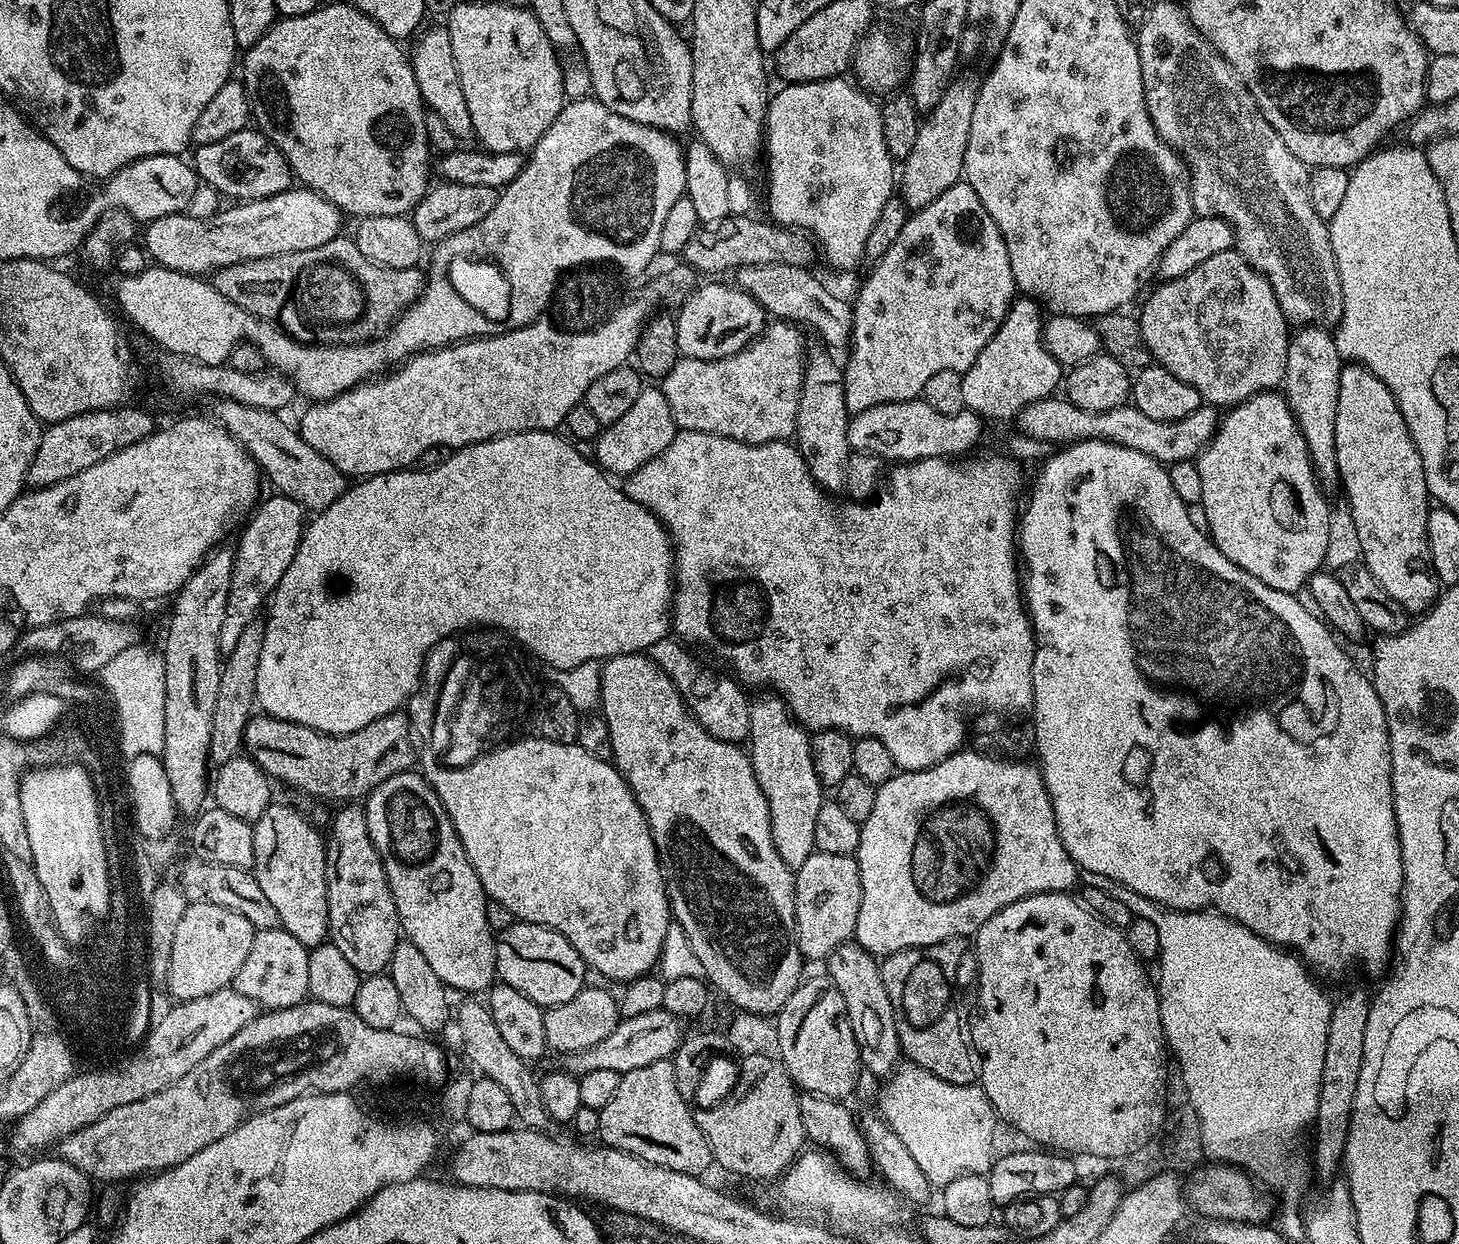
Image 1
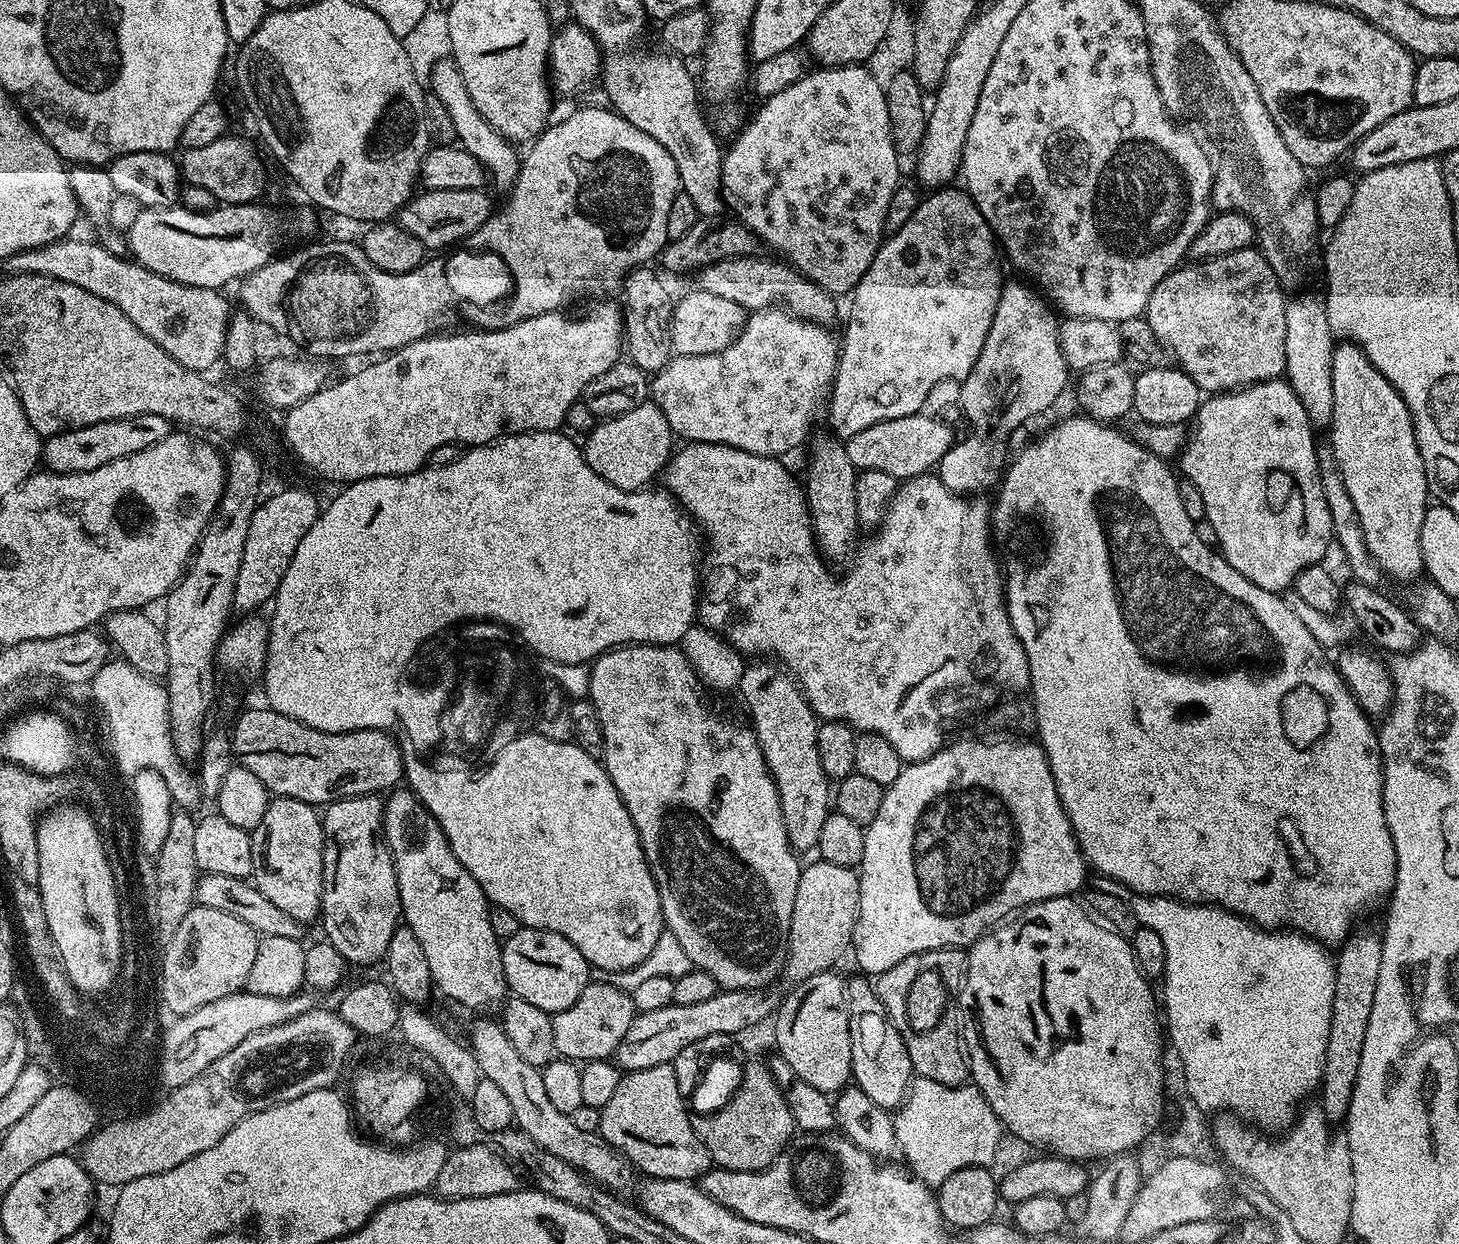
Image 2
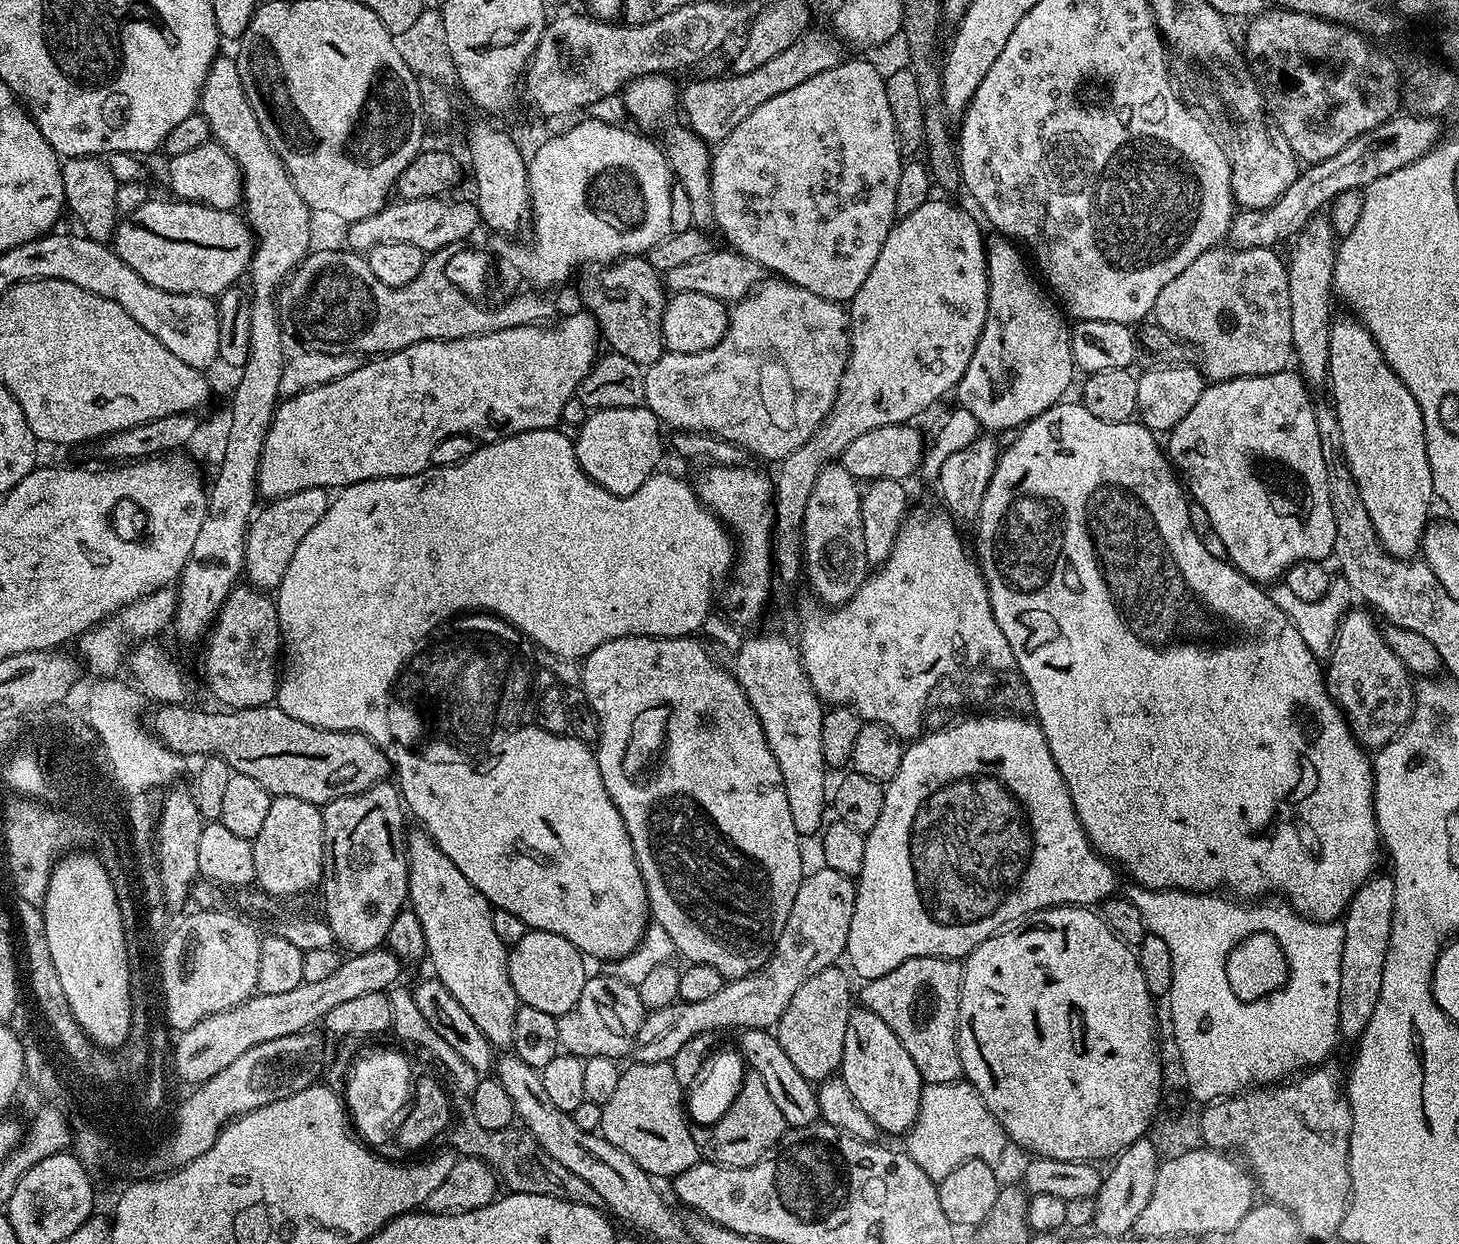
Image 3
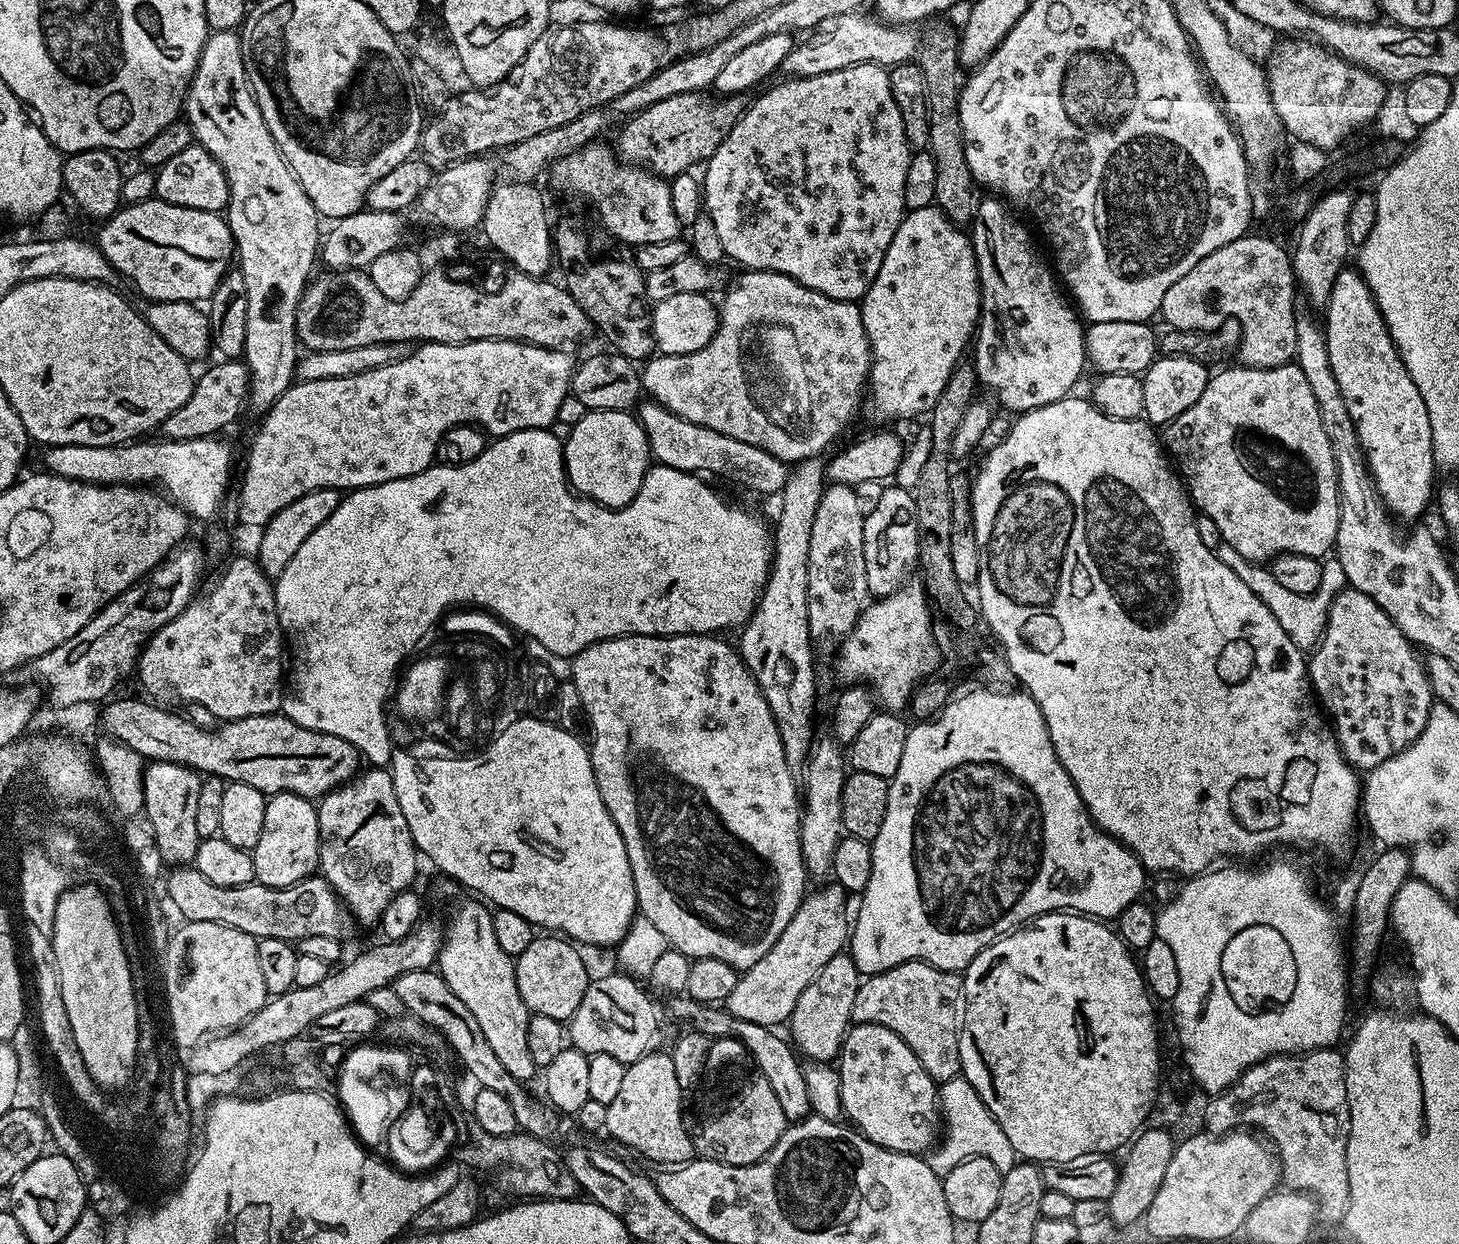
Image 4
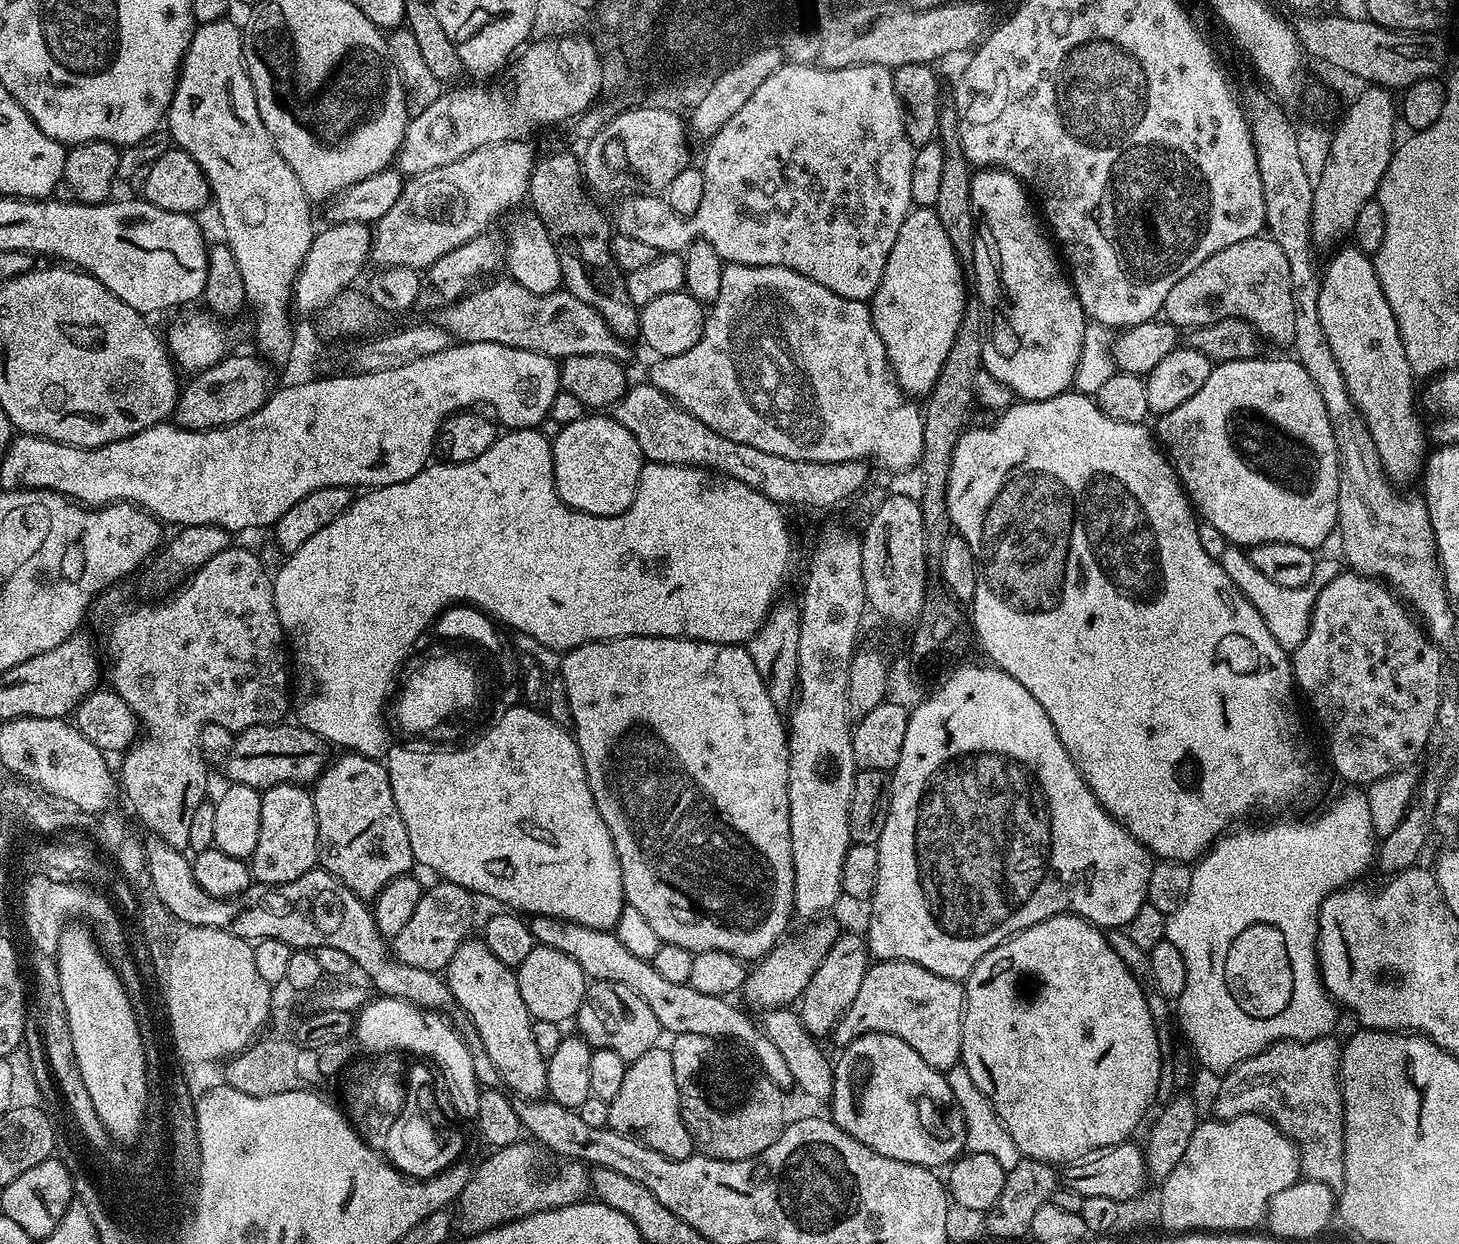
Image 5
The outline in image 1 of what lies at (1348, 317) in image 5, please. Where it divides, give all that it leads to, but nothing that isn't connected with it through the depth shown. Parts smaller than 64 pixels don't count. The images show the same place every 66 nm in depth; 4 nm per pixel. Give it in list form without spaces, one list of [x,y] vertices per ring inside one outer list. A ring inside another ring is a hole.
[[[1359,362],[1345,363],[1340,370],[1340,381],[1338,382],[1338,418],[1334,418],[1334,450],[1336,451],[1338,474],[1340,475],[1339,483],[1342,485],[1342,488],[1344,484],[1344,492],[1348,495],[1348,512],[1352,515],[1352,528],[1356,531],[1356,540],[1360,543],[1360,552],[1364,555],[1362,557],[1364,567],[1370,570],[1370,574],[1374,574],[1374,578],[1380,583],[1382,590],[1386,590],[1386,594],[1390,594],[1390,598],[1398,601],[1404,607],[1405,612],[1409,614],[1423,614],[1429,611],[1432,605],[1436,603],[1442,591],[1442,585],[1436,578],[1436,571],[1432,565],[1430,550],[1428,549],[1430,497],[1428,487],[1426,486],[1426,474],[1422,466],[1422,458],[1410,438],[1410,430],[1402,418],[1402,410],[1398,410],[1398,402],[1394,398],[1394,394],[1388,389],[1386,382],[1382,382],[1370,369],[1364,367]]]

